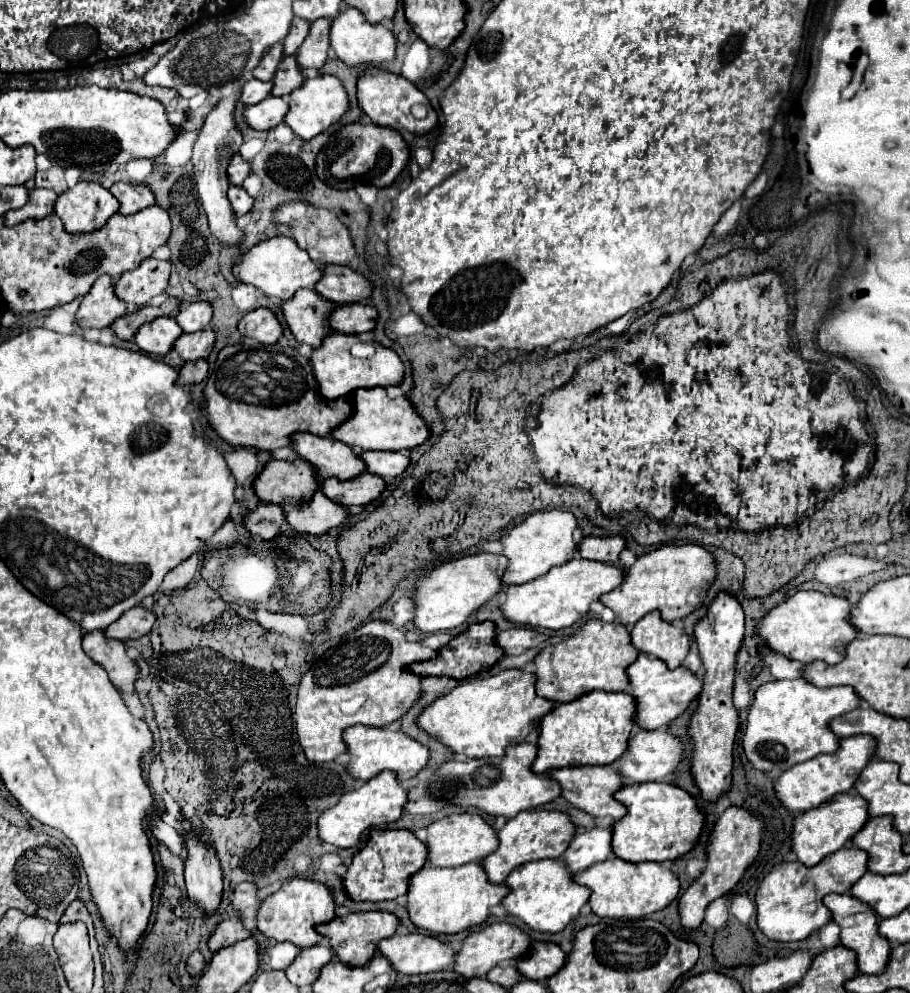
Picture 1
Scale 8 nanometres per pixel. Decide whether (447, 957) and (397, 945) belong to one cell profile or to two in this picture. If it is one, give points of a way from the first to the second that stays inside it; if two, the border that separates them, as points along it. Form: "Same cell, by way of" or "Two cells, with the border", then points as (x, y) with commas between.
Same cell, by way of (420, 953)

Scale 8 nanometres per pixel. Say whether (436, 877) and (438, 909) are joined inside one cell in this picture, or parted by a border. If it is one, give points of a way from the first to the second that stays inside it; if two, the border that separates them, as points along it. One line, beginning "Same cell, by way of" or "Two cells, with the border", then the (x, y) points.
Same cell, by way of (443, 895)

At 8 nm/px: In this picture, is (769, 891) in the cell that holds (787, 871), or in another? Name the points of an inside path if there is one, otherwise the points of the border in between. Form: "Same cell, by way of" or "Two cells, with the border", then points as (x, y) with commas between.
Same cell, by way of (777, 873)

